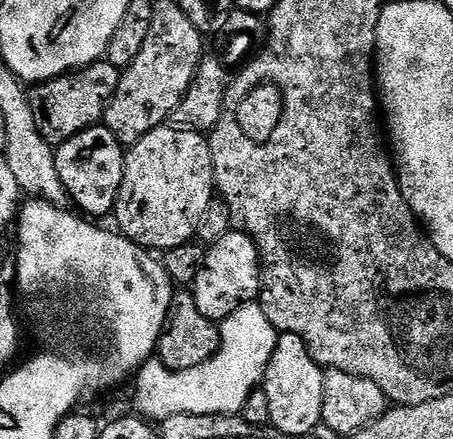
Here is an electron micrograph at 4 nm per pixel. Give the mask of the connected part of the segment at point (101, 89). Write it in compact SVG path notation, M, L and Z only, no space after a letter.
M101 60L60 78L35 83L28 90L28 99L40 135L50 143L59 144L78 136L83 130L89 130L91 126L101 125L110 100L114 100L114 92L118 92L121 73L122 70L114 64Z

